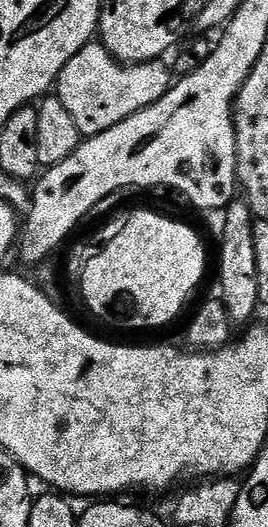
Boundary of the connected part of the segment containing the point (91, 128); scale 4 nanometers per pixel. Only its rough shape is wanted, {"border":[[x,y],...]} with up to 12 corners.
{"border":[[102,43],[63,62],[53,93],[80,138],[109,131],[173,84],[162,60]]}

